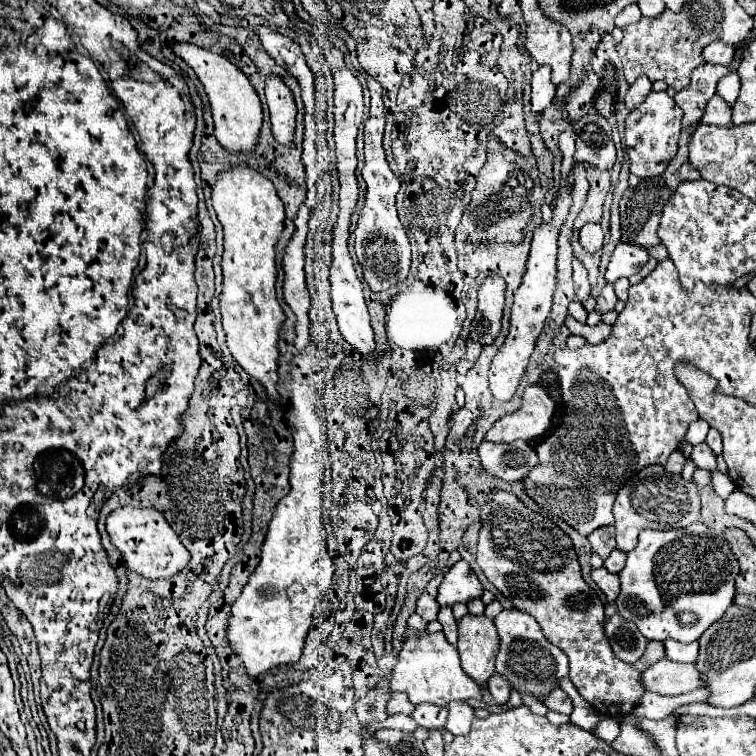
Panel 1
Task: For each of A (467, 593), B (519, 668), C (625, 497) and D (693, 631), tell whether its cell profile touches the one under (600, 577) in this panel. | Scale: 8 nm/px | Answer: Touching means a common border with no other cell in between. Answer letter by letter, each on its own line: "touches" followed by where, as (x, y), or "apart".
A: apart
B: apart
C: apart
D: touches (619, 587)

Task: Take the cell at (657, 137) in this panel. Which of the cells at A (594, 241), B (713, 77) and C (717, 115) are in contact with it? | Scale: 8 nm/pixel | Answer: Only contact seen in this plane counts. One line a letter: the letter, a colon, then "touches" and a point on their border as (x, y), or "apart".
A: apart
B: touches (680, 109)
C: apart

